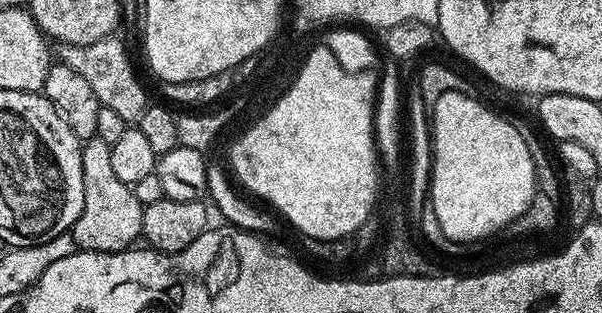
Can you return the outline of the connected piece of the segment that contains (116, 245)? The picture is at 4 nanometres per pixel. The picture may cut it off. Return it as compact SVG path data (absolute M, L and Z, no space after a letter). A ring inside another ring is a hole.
M89 139L82 144L81 181L83 182L83 208L71 227L76 248L80 251L113 253L136 246L142 236L141 217L143 204L137 201L134 186L117 178L113 170L111 144L100 139ZM136 239L136 243L135 243Z

